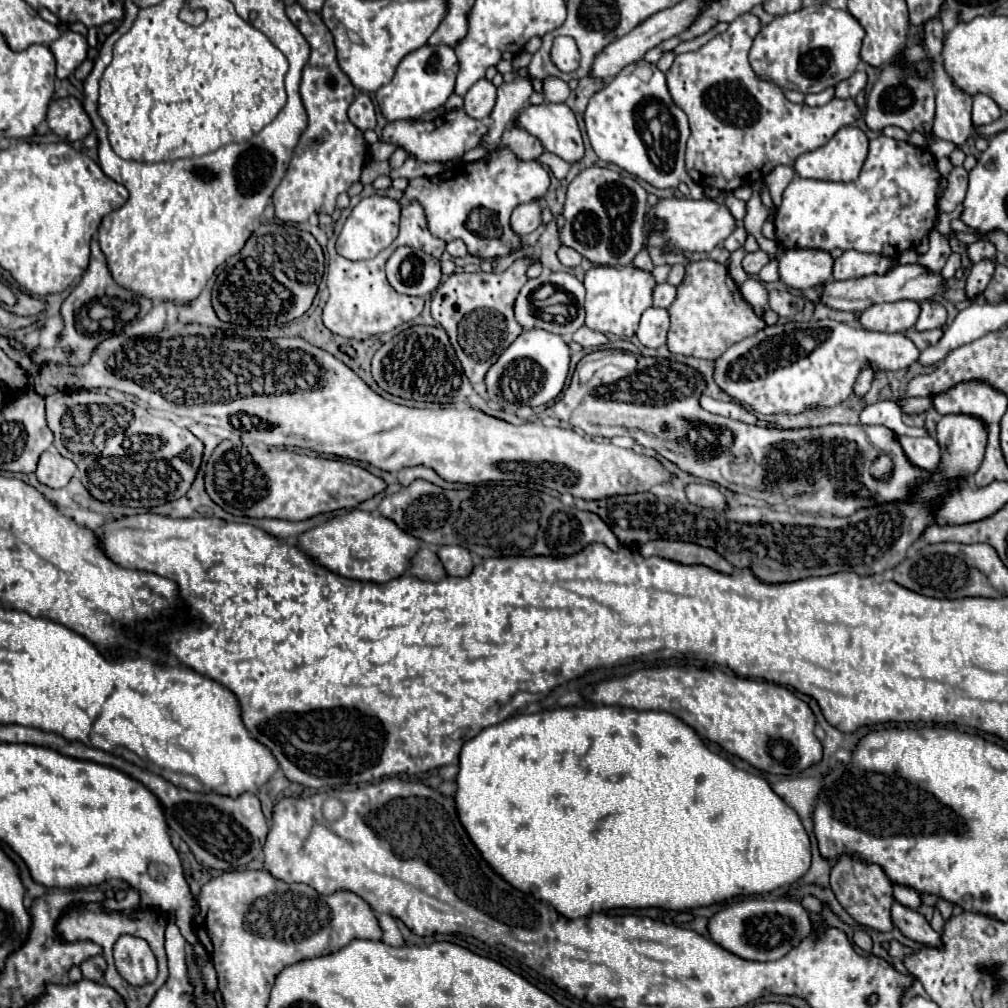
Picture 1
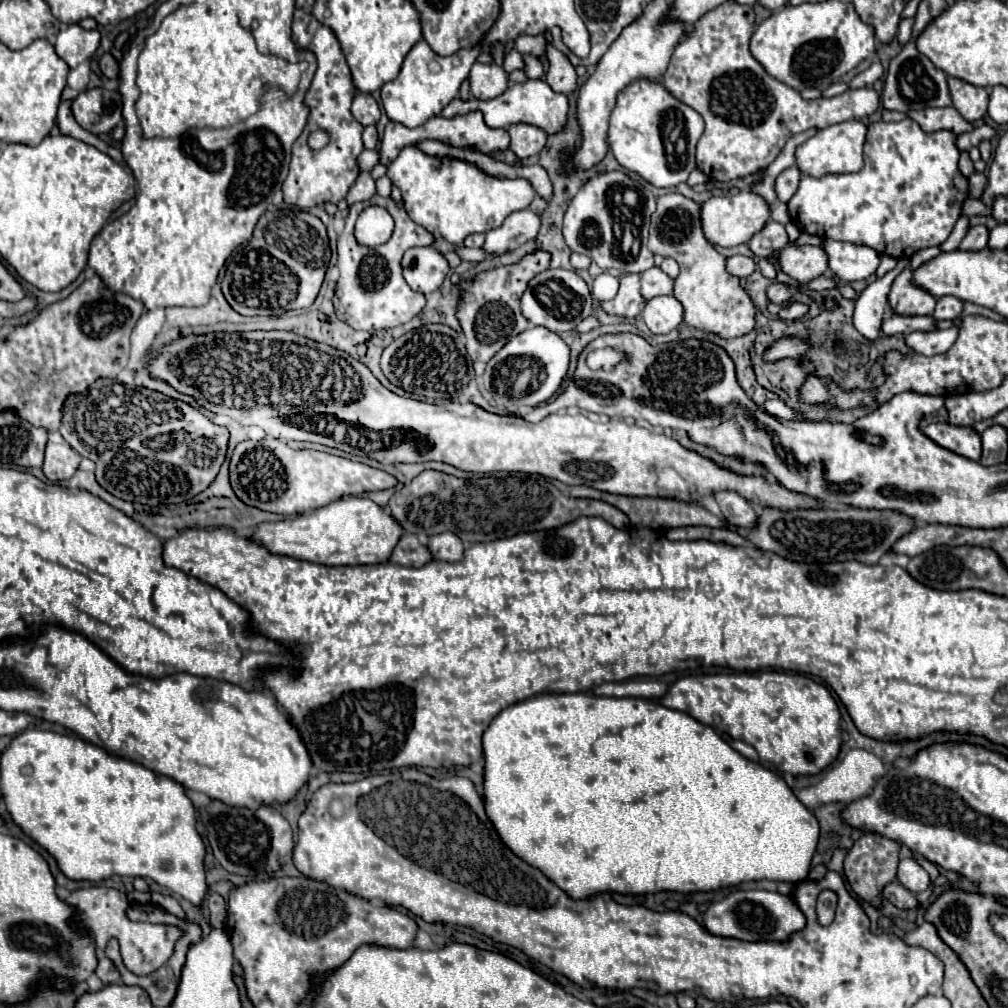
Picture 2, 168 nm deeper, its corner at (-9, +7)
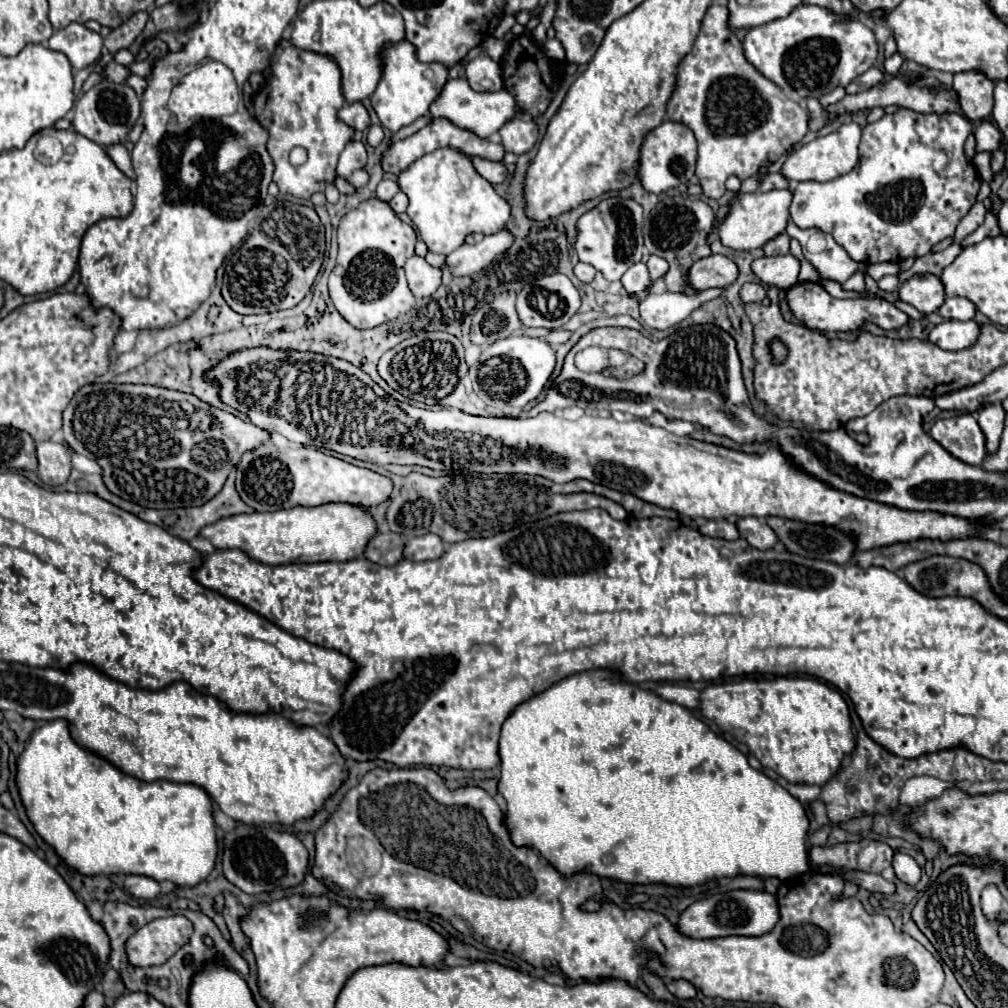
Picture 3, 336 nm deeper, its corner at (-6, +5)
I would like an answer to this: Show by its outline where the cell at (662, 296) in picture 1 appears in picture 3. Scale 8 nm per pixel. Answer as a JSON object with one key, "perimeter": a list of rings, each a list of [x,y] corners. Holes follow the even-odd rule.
{"perimeter":[[[637,262],[633,264],[623,276],[621,276],[621,284],[623,288],[637,296],[637,298],[643,298],[645,296],[645,290],[649,288],[651,284],[651,278],[649,278],[649,272],[647,272],[647,266],[643,262]]]}

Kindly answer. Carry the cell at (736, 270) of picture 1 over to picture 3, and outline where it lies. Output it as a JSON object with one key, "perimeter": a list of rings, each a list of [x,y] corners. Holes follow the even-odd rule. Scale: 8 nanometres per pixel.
{"perimeter":[[[710,288],[698,292],[695,296],[679,292],[663,292],[663,294],[651,292],[641,302],[641,320],[649,328],[667,330],[685,320],[699,304],[721,296],[722,292],[721,288]]]}

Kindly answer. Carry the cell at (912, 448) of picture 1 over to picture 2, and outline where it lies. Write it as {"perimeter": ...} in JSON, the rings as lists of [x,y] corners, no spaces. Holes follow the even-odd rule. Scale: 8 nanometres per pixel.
{"perimeter":[[[928,424],[922,432],[932,442],[954,454],[960,454],[970,460],[980,460],[982,444],[980,444],[980,436],[972,428],[960,428],[952,424]]]}

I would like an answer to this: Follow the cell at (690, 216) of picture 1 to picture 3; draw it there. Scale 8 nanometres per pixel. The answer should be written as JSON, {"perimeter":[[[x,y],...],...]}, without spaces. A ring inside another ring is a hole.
{"perimeter":[[[789,188],[771,190],[771,192],[751,192],[741,194],[733,204],[729,216],[717,226],[717,234],[721,242],[733,250],[753,250],[763,248],[769,240],[777,238],[785,232],[789,222],[789,206],[793,200],[793,192]]]}

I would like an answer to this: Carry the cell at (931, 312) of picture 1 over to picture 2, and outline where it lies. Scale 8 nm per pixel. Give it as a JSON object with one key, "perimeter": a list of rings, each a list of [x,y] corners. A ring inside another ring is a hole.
{"perimeter":[[[942,296],[936,302],[936,310],[932,314],[934,320],[956,320],[962,312],[962,300],[954,296]]]}

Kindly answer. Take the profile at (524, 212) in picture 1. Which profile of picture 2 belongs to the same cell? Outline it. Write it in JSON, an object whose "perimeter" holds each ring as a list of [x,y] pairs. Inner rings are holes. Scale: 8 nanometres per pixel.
{"perimeter":[[[530,208],[518,210],[518,212],[512,212],[500,228],[486,232],[486,242],[482,248],[490,254],[500,256],[500,254],[504,254],[508,250],[516,250],[524,242],[536,238],[538,230],[540,230],[540,216],[536,212],[532,212]]]}

